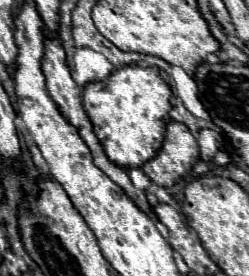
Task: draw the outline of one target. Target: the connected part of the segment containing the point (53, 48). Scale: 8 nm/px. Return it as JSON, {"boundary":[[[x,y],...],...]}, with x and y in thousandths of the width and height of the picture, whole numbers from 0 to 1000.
{"boundary":[[[201,134],[201,141],[185,141],[185,199],[177,199],[177,214],[169,214],[169,257],[177,257],[177,279],[185,279],[185,315],[193,315],[193,330],[201,330],[201,344],[209,344],[209,359],[225,366],[225,380],[241,388],[241,402],[249,402],[249,417],[313,467],[313,482],[321,482],[321,496],[337,504],[337,518],[361,533],[361,547],[369,547],[369,569],[378,569],[378,591],[386,591],[386,605],[402,605],[466,670],[482,670],[522,714],[530,714],[530,728],[570,757],[570,764],[602,764],[602,743],[594,743],[594,728],[586,728],[586,699],[578,692],[562,692],[562,685],[546,685],[538,670],[530,670],[530,656],[514,649],[514,634],[506,634],[506,620],[490,612],[490,605],[474,605],[466,591],[450,591],[434,569],[426,569],[426,554],[418,554],[418,540],[410,540],[410,525],[402,525],[402,511],[394,511],[394,496],[378,489],[378,475],[369,475],[369,446],[361,446],[361,431],[353,431],[353,417],[345,417],[345,402],[337,402],[337,388],[329,388],[329,366],[321,366],[321,344],[313,344],[313,315],[305,315],[305,301],[297,301],[297,286],[281,279],[281,257],[273,257],[273,243],[265,243],[265,199],[257,199],[257,178],[249,178],[249,163],[241,163],[241,149],[233,141],[217,141],[217,134]]]}

